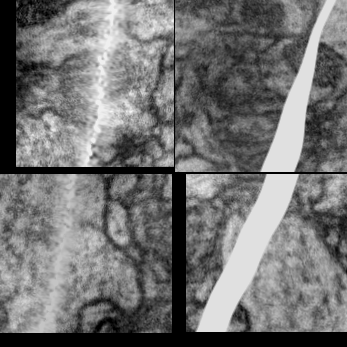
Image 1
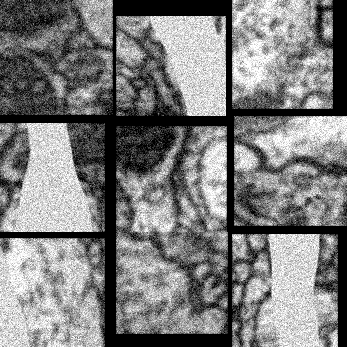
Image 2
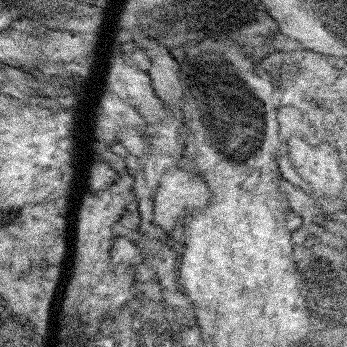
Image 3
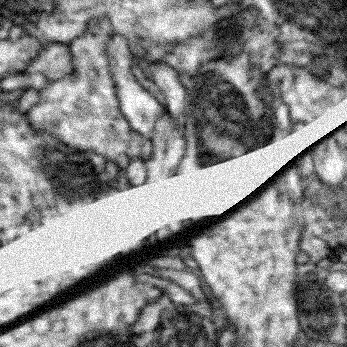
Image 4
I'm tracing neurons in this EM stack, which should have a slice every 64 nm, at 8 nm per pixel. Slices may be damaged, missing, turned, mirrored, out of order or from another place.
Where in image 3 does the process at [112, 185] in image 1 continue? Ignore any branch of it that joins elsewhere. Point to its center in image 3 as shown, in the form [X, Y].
[128, 226]

